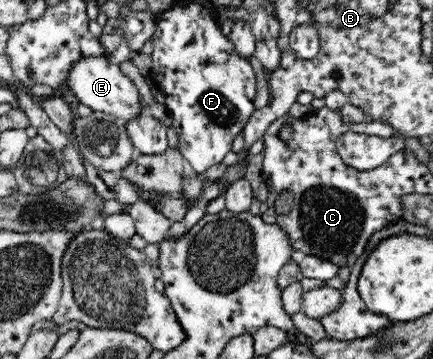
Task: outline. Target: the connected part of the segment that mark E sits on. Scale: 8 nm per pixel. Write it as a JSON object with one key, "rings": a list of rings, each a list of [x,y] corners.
{"rings":[[[108,55],[83,56],[83,58],[75,60],[67,72],[65,82],[67,88],[79,99],[79,102],[89,106],[93,111],[113,114],[125,123],[146,114],[146,111],[141,109],[143,103],[139,99],[135,84],[121,71],[119,65],[109,61]]]}

